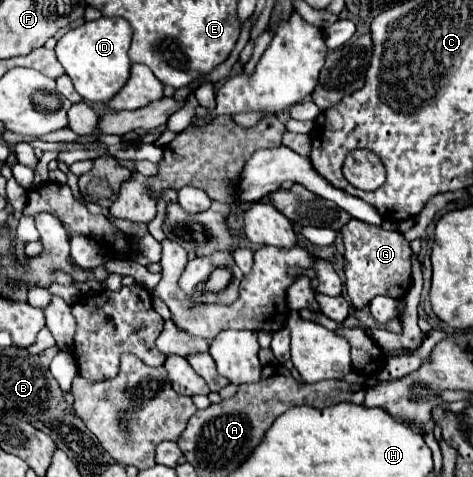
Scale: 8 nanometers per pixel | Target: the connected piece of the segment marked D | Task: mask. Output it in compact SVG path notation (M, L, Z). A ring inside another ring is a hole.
M100 17L96 21L88 21L76 29L70 29L56 45L58 61L64 71L72 79L74 89L88 103L108 103L128 81L130 77L130 37L132 27L126 19Z

